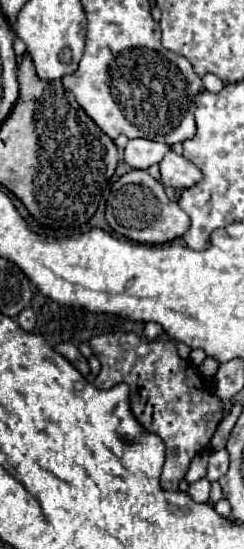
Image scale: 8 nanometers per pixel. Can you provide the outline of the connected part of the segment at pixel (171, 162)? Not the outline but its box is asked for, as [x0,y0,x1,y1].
[160,150,204,190]

